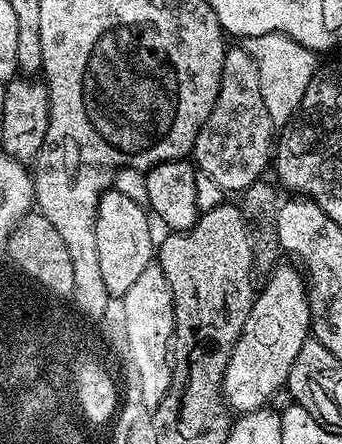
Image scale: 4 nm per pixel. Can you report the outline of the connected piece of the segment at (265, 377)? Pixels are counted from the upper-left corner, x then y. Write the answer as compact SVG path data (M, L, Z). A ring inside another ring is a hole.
M277 264L257 292L250 315L246 315L246 327L242 327L242 335L238 335L238 343L234 343L230 363L226 365L224 400L236 415L265 408L268 400L287 386L290 367L294 367L302 343L310 337L312 316L305 274L295 264L284 264Z

